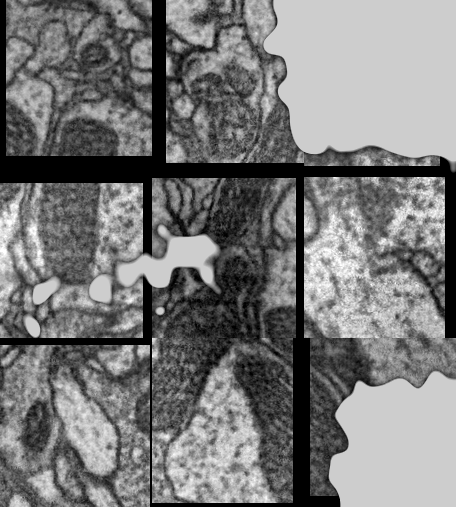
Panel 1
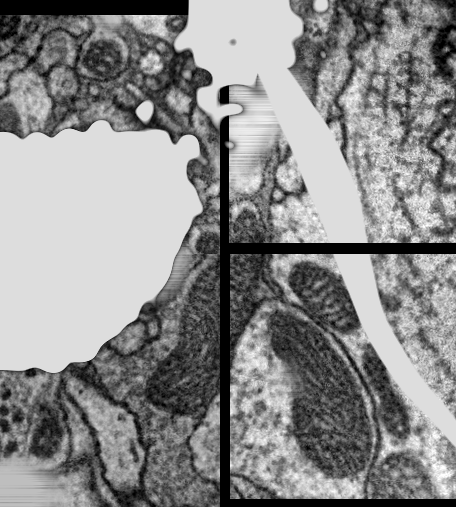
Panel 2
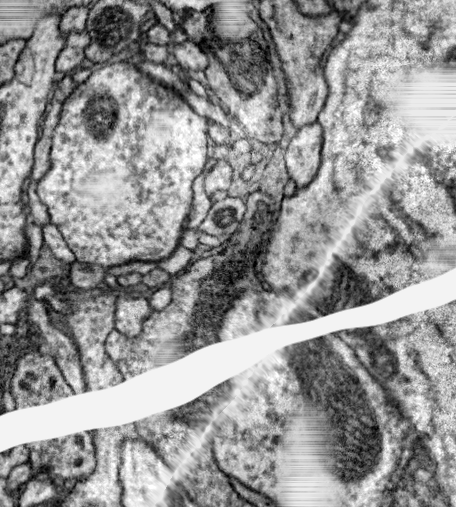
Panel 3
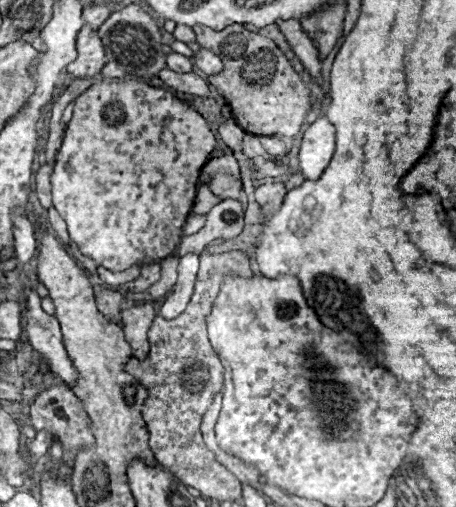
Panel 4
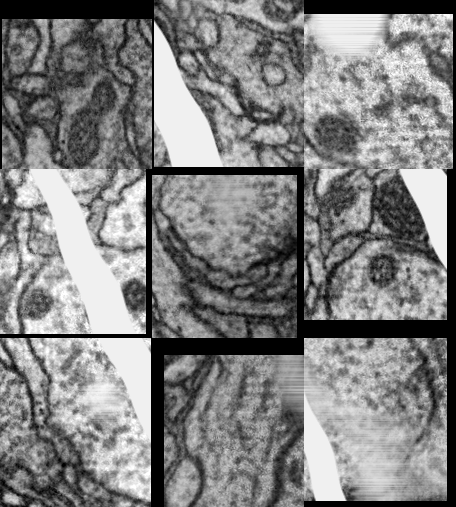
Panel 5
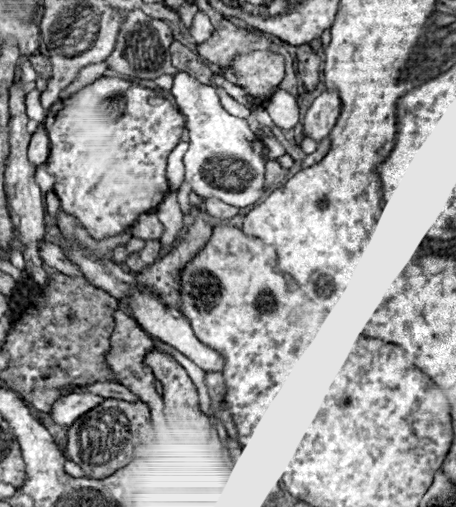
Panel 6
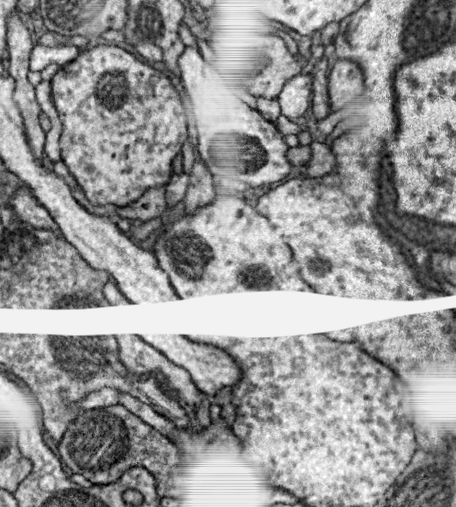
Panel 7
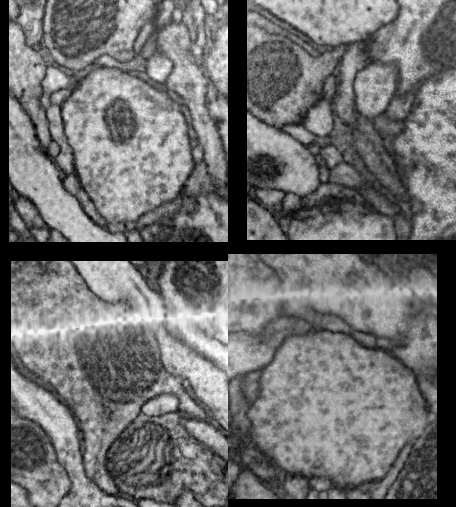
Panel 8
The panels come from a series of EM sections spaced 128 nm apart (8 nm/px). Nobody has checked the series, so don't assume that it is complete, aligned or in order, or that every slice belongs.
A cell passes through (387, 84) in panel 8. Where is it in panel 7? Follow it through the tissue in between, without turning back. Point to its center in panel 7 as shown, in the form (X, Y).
(346, 82)

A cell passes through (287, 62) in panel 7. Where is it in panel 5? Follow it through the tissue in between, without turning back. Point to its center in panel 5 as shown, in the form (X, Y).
(272, 74)

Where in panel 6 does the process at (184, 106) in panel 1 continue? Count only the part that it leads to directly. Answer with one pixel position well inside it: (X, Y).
(202, 31)

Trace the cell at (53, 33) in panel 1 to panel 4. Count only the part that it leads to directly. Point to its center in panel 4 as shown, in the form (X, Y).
(97, 14)

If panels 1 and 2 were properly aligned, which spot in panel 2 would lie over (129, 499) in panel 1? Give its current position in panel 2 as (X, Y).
(143, 475)

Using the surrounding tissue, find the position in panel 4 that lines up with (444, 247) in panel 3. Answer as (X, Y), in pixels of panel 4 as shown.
(444, 267)

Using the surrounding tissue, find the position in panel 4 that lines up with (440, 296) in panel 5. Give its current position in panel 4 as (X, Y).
(179, 139)

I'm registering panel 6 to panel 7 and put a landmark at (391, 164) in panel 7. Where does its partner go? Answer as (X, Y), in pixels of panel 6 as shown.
(382, 176)

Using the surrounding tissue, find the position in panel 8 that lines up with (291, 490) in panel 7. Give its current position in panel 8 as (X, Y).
(301, 481)

